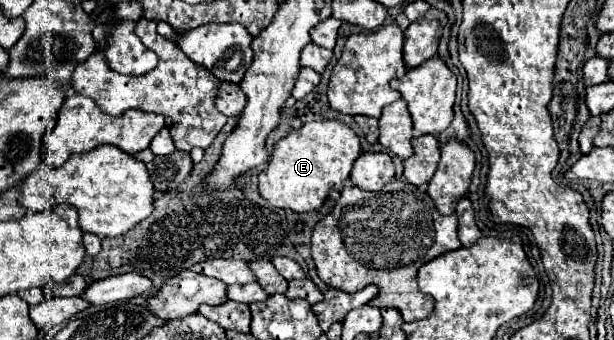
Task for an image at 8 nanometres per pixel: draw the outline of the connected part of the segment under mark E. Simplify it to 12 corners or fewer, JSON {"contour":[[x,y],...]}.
{"contour":[[341,121],[283,137],[259,193],[295,213],[323,205],[361,155]]}

